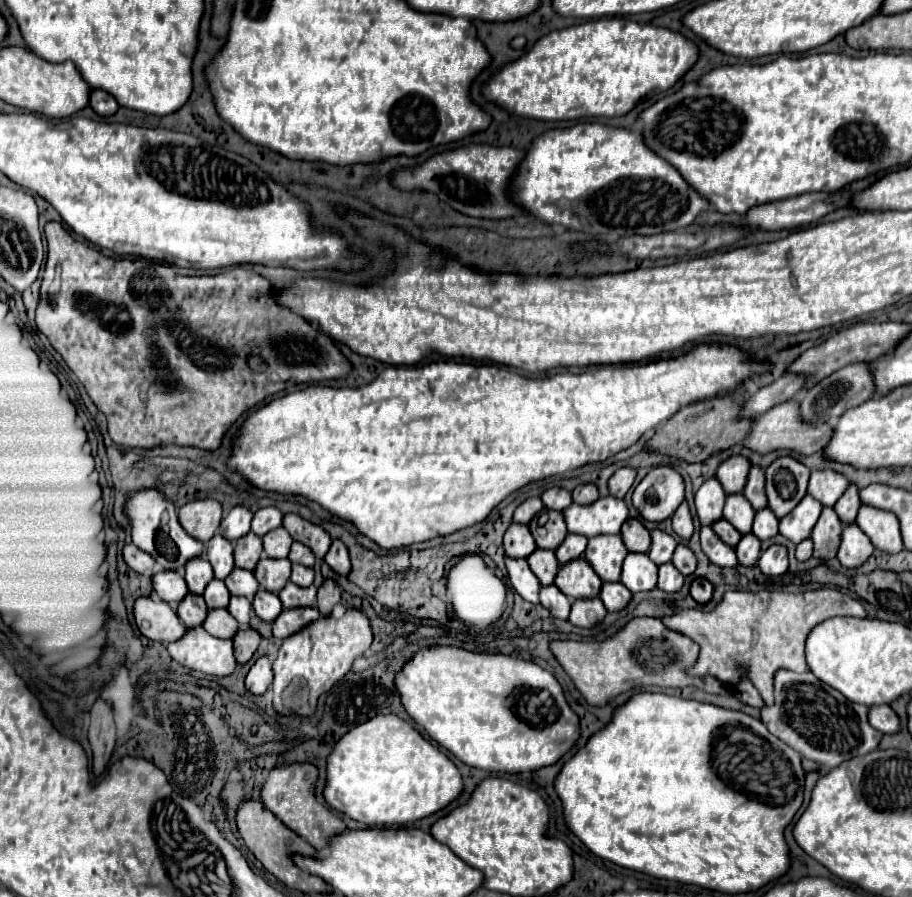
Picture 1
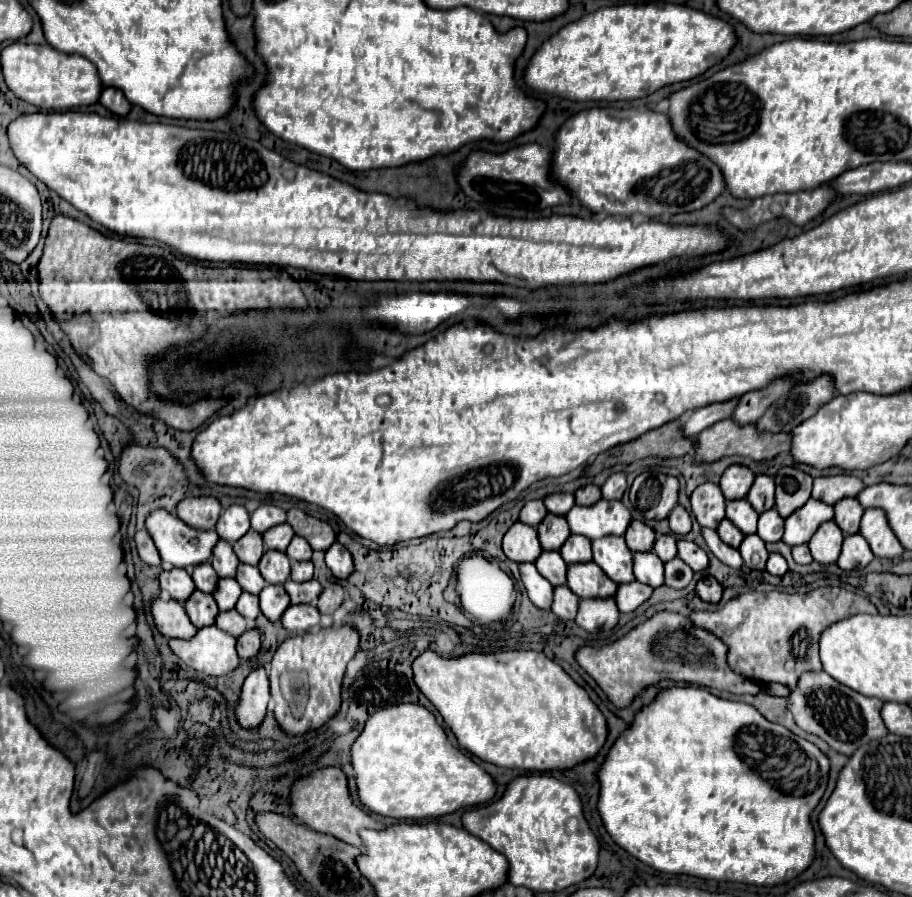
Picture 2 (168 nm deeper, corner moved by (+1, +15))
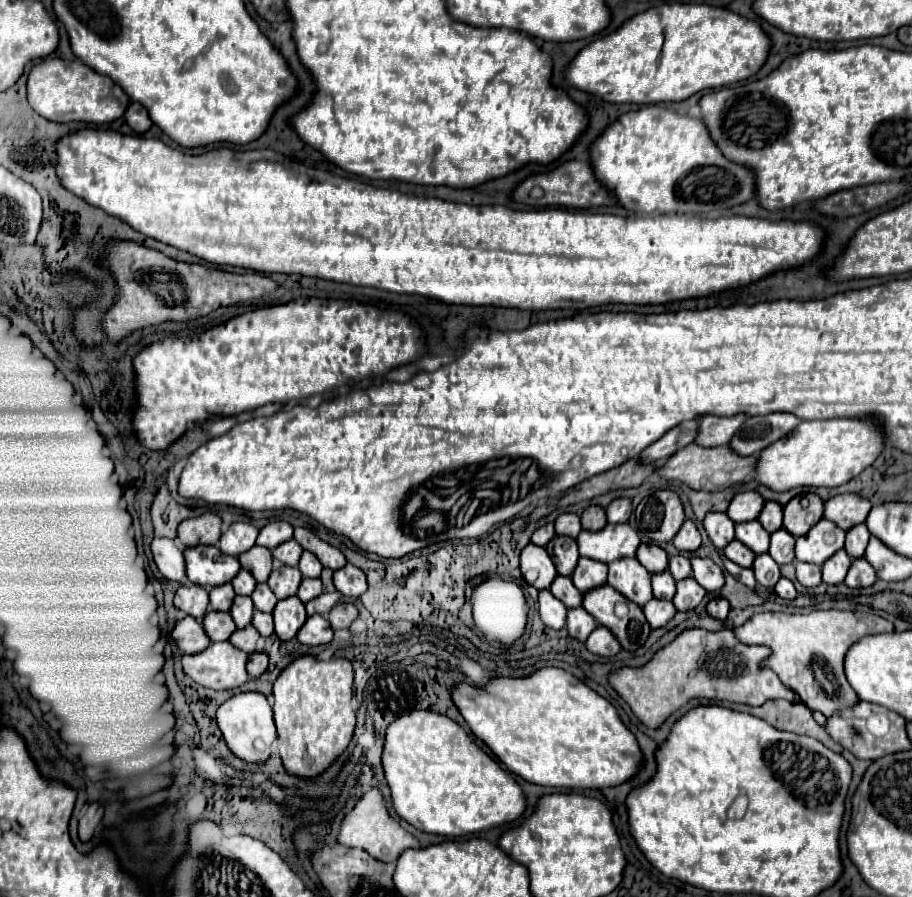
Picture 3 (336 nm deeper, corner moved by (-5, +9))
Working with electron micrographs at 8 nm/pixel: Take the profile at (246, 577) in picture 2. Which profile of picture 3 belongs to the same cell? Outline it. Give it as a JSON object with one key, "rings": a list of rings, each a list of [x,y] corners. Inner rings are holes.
{"rings":[[[260,584],[258,590],[254,590],[252,600],[254,600],[256,610],[268,612],[268,614],[272,614],[272,610],[276,608],[276,602],[278,602],[278,598],[274,598],[274,594],[270,594],[270,588],[266,584]]]}

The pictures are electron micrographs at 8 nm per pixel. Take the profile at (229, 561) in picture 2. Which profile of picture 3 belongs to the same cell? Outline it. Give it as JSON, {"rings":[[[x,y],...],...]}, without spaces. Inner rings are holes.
{"rings":[[[240,570],[238,576],[232,580],[232,586],[238,596],[250,596],[254,592],[254,588],[258,586],[258,582],[252,578],[252,574],[248,570]]]}

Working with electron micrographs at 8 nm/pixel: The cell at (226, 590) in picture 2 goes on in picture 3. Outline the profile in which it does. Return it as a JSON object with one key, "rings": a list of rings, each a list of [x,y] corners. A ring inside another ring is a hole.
{"rings":[[[236,598],[234,600],[230,616],[234,618],[238,628],[246,628],[252,622],[252,614],[254,614],[254,604],[250,598]]]}

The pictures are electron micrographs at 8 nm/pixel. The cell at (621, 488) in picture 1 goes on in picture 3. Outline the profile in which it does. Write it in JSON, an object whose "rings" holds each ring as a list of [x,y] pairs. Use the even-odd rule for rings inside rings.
{"rings":[[[618,498],[618,500],[614,500],[614,502],[606,508],[606,516],[608,516],[608,522],[610,522],[610,524],[628,522],[630,512],[632,512],[632,506],[630,506],[630,500],[628,500],[628,498]]]}

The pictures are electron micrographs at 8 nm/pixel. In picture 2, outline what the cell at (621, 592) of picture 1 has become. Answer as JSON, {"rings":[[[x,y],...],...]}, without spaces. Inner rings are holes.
{"rings":[[[628,582],[628,584],[618,584],[616,590],[616,606],[620,612],[632,612],[636,610],[644,600],[648,600],[652,594],[652,588],[642,584],[642,582]]]}

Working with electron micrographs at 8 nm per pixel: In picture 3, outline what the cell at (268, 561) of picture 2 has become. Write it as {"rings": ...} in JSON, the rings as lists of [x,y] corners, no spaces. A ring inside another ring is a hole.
{"rings":[[[276,564],[266,584],[276,594],[276,598],[284,600],[284,598],[290,598],[290,596],[294,596],[298,592],[300,582],[302,582],[302,574],[300,574],[298,568]]]}

